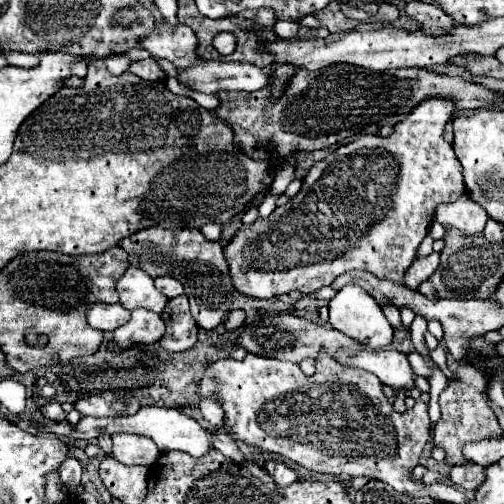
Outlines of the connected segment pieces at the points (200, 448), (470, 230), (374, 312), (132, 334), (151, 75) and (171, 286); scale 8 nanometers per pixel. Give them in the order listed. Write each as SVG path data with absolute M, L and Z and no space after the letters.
M141 407L135 415L129 417L117 417L117 419L95 419L95 417L81 417L81 421L77 423L75 431L73 431L73 441L83 441L83 439L95 439L99 435L99 431L105 429L109 435L119 433L119 431L127 431L127 433L139 433L145 437L151 437L155 441L155 445L159 447L159 453L165 451L185 451L193 457L201 457L207 455L213 449L213 431L201 427L195 419L179 413L177 409L163 409L163 407Z
M463 193L451 203L437 205L435 211L437 223L441 223L443 227L459 229L463 235L481 235L487 219L487 211L481 209L473 199L469 199L467 193Z
M345 285L331 301L329 301L329 323L345 333L347 337L359 341L361 345L369 347L369 349L383 349L391 343L393 339L393 327L389 325L387 317L383 315L383 309L379 307L379 303L365 293L361 287L357 285Z
M143 307L133 309L131 319L113 331L113 339L127 347L129 343L155 343L165 335L165 323L161 315L145 311Z
M153 59L131 61L131 65L129 65L129 71L135 73L135 75L139 75L141 79L149 79L149 81L153 81L153 79L155 79L155 81L165 81L163 73L161 73L161 71L155 71L155 69L159 69L159 67L155 65Z
M169 275L157 277L157 279L155 279L155 287L157 287L161 293L165 293L169 299L183 293L183 285L181 285L175 277L169 277Z

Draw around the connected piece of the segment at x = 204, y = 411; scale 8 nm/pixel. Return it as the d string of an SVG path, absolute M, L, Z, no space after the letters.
M203 399L199 403L199 409L201 409L201 415L203 415L203 419L207 421L209 427L215 429L223 423L223 409L215 399Z

